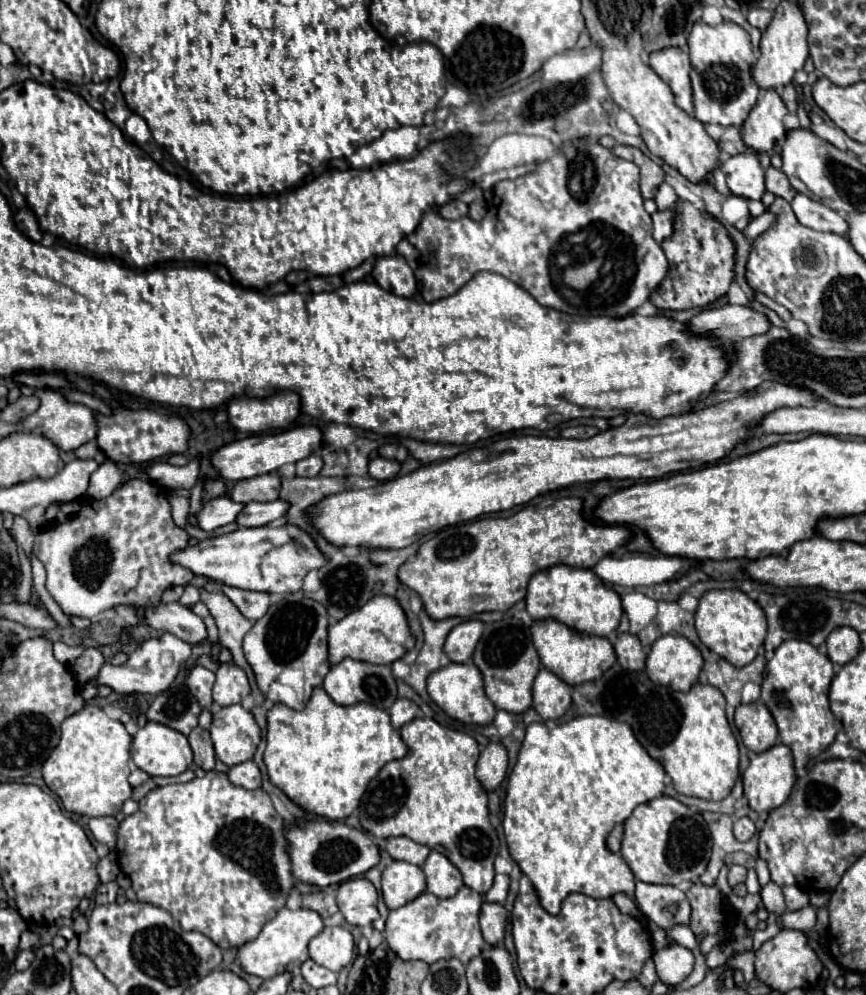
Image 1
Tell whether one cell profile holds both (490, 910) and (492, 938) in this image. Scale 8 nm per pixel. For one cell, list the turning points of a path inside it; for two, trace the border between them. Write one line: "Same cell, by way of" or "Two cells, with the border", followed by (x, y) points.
Same cell, by way of (497, 925)

